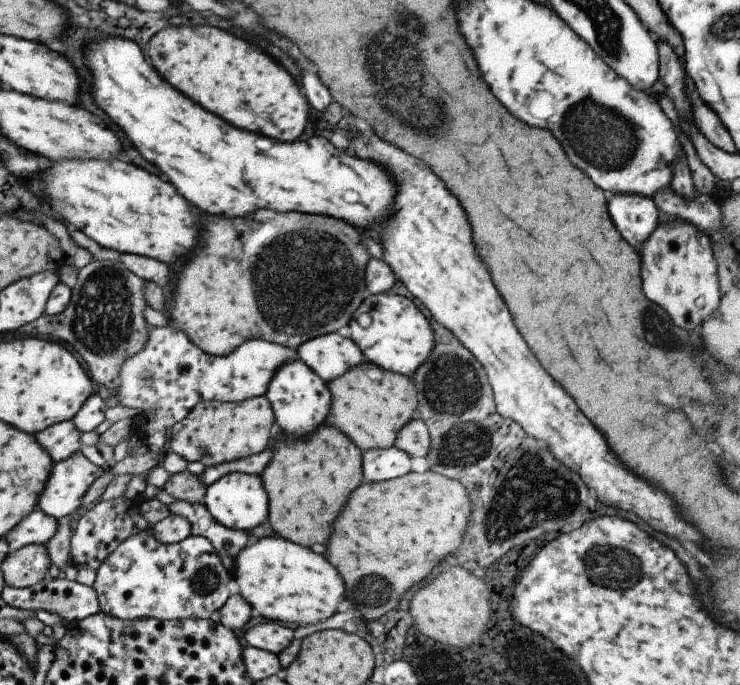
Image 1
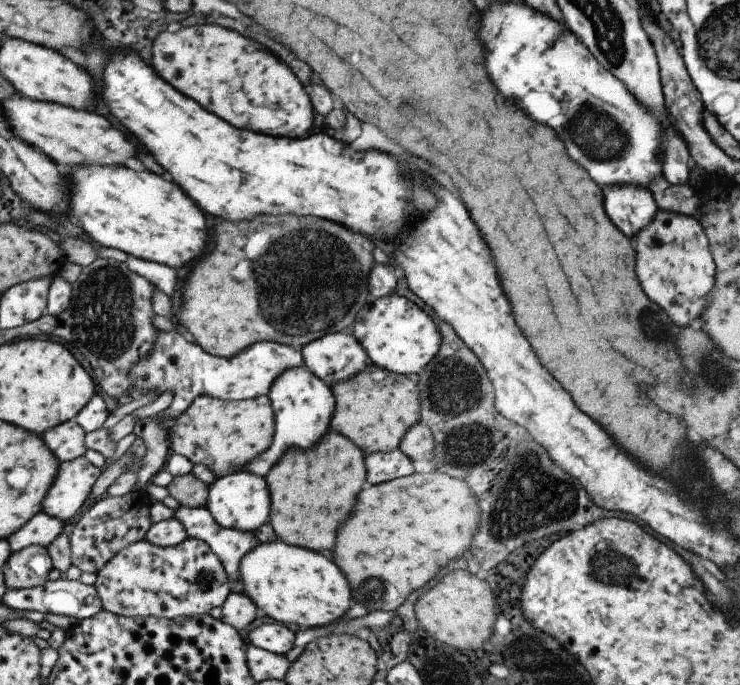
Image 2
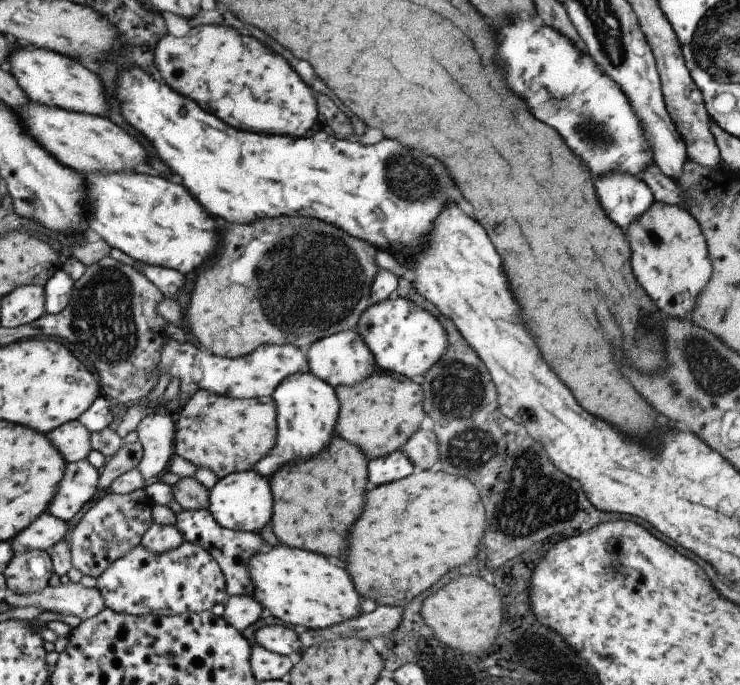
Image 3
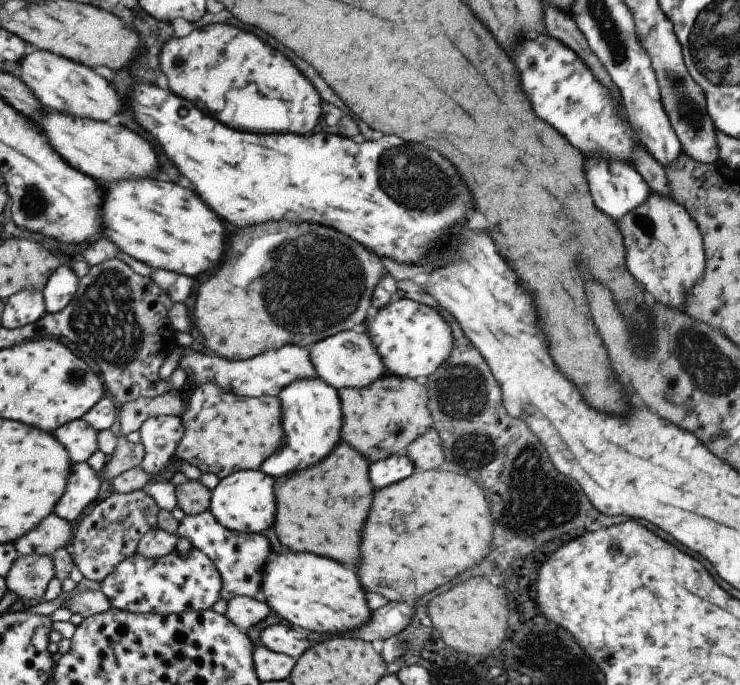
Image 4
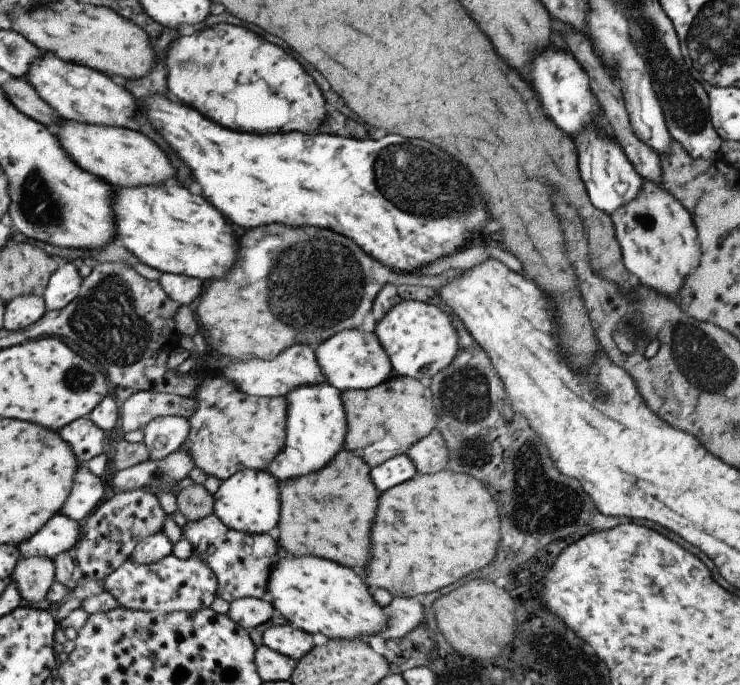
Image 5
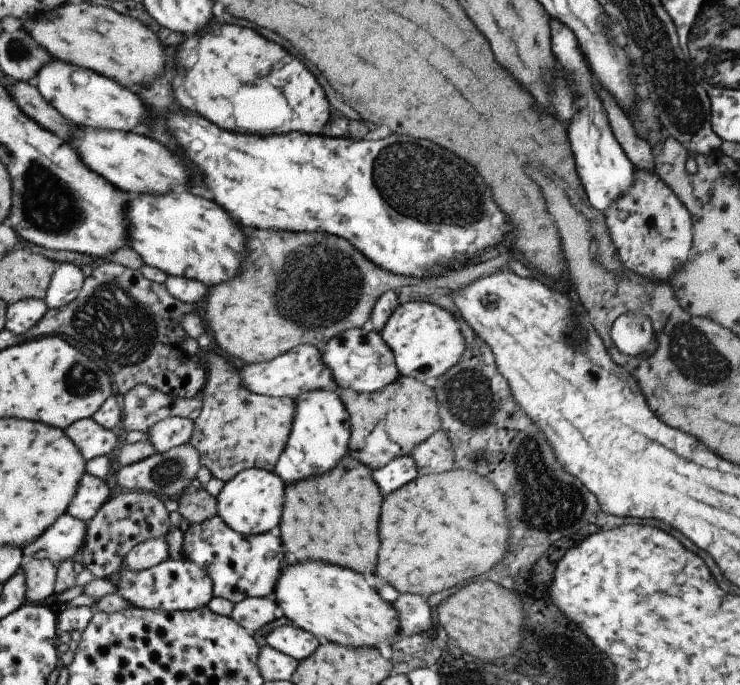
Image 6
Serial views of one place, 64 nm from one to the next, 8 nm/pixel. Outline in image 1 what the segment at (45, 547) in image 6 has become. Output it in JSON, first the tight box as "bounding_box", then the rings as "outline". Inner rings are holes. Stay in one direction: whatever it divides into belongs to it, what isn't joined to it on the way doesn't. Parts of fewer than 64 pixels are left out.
{"bounding_box":[3,508,57,553],"outline":[[[35,508],[18,522],[3,539],[12,553],[28,544],[44,545],[57,532],[57,520]]]}

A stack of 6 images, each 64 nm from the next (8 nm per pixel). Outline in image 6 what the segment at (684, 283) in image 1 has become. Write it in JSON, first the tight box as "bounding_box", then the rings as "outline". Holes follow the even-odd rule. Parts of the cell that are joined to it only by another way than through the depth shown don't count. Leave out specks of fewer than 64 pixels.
{"bounding_box":[603,170,692,282],"outline":[[[633,170],[633,184],[603,210],[609,240],[615,246],[618,260],[624,269],[658,282],[668,282],[667,278],[691,259],[692,218],[673,191],[651,171]]]}

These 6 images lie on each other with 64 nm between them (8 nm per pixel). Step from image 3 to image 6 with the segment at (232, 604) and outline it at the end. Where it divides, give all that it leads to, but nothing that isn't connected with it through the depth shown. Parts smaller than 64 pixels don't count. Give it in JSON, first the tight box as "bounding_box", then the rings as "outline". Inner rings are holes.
{"bounding_box":[230,597,277,634],"outline":[[[247,597],[233,605],[230,617],[250,634],[275,620],[277,604],[269,597]]]}

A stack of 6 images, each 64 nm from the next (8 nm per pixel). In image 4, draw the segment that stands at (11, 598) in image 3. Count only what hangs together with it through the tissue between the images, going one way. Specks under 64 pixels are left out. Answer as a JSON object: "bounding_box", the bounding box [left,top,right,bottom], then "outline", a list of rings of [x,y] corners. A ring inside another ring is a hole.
{"bounding_box":[49,590,110,622],"outline":[[[100,590],[78,591],[76,594],[71,592],[61,608],[49,614],[49,618],[51,622],[68,621],[71,614],[79,614],[84,619],[87,616],[105,612],[110,607],[109,600],[105,598],[105,595]]]}

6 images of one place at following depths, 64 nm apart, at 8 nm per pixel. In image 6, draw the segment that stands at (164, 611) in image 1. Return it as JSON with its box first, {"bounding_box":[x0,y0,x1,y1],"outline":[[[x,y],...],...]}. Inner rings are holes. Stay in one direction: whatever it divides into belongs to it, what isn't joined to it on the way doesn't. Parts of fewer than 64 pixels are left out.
{"bounding_box":[114,557,213,613],"outline":[[[167,557],[147,570],[133,572],[119,569],[118,573],[114,584],[116,593],[138,609],[163,609],[166,613],[190,611],[205,606],[213,597],[209,575],[187,558]]]}

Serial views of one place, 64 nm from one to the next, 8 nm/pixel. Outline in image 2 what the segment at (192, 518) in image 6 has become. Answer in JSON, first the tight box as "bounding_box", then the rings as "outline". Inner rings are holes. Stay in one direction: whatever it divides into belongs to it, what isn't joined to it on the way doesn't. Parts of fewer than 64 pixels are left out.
{"bounding_box":[166,473,208,508],"outline":[[[191,473],[174,476],[166,488],[168,495],[177,501],[179,506],[187,508],[206,506],[208,486]]]}

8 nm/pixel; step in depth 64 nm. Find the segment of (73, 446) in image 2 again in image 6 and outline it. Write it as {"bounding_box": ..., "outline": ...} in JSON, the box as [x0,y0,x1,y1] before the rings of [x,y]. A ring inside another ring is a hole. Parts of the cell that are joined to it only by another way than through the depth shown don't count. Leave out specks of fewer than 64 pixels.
{"bounding_box":[63,417,117,460],"outline":[[[91,417],[79,419],[63,429],[65,436],[77,446],[83,460],[105,456],[117,447],[117,436],[111,429],[99,426]]]}

